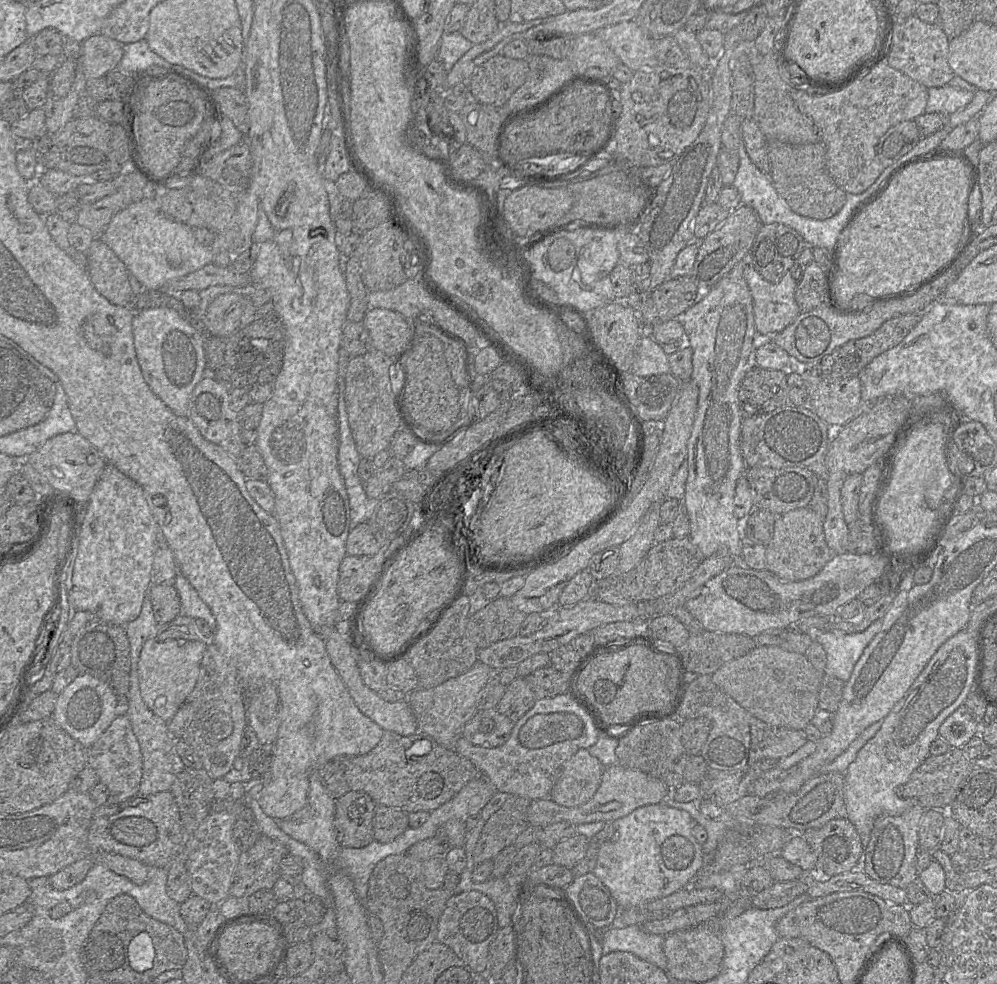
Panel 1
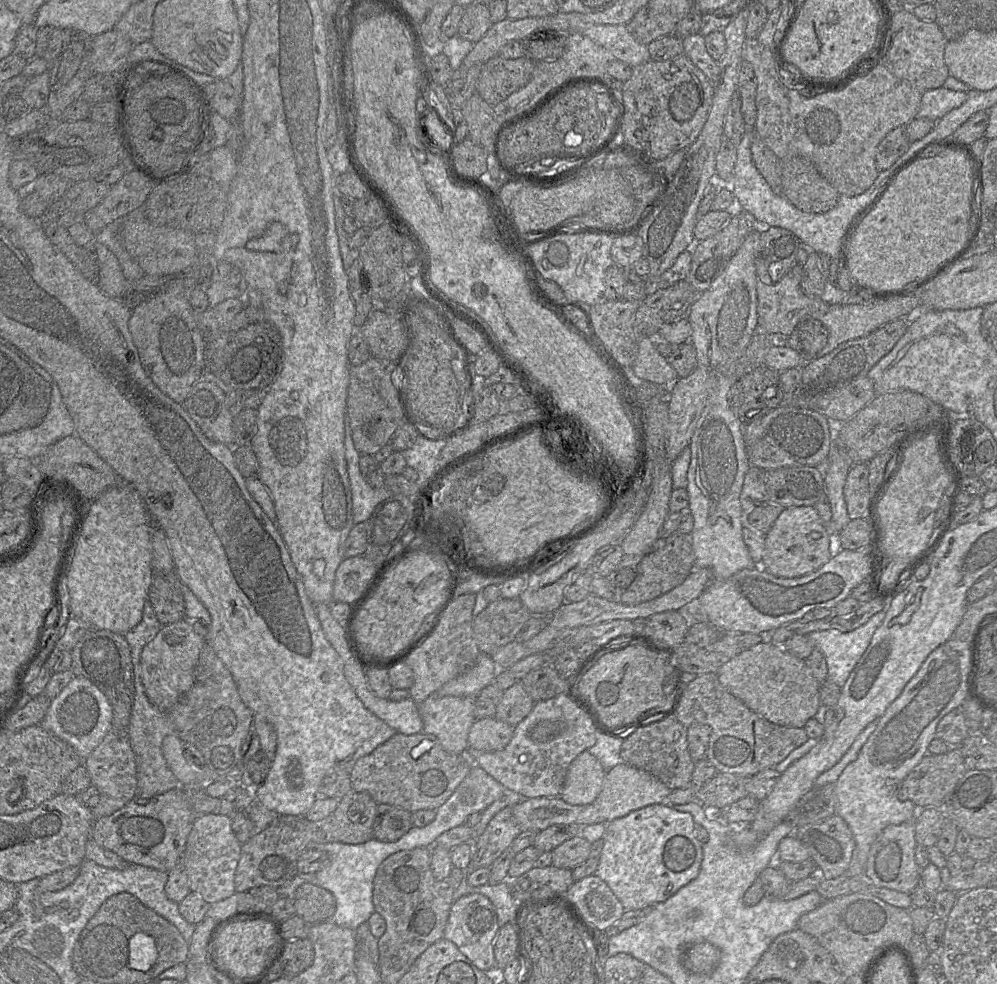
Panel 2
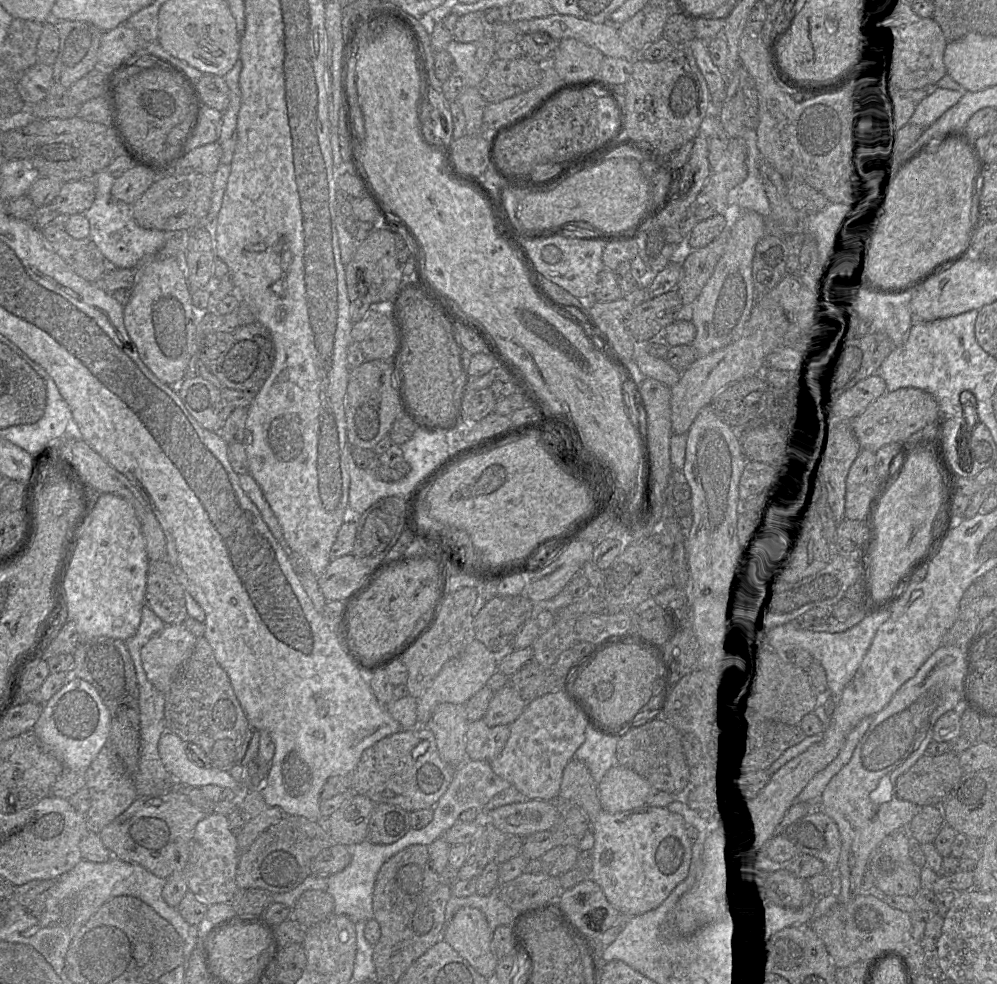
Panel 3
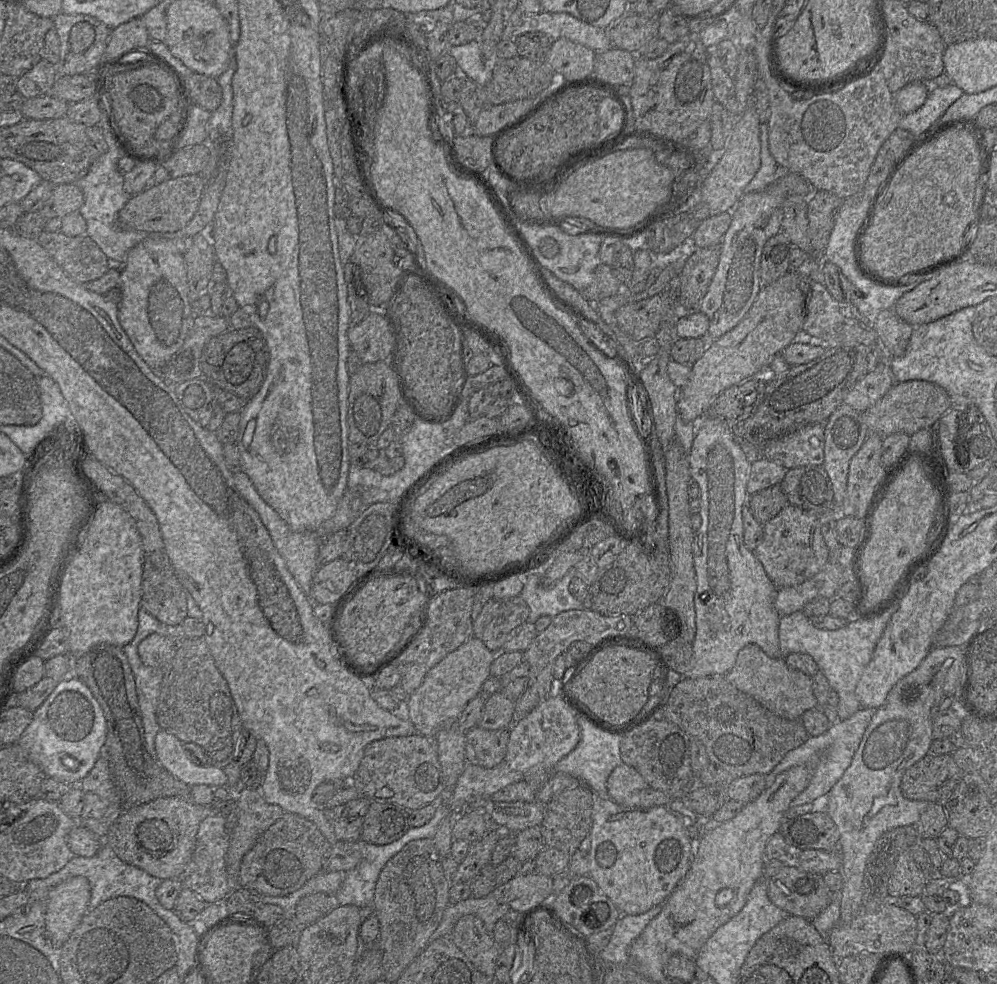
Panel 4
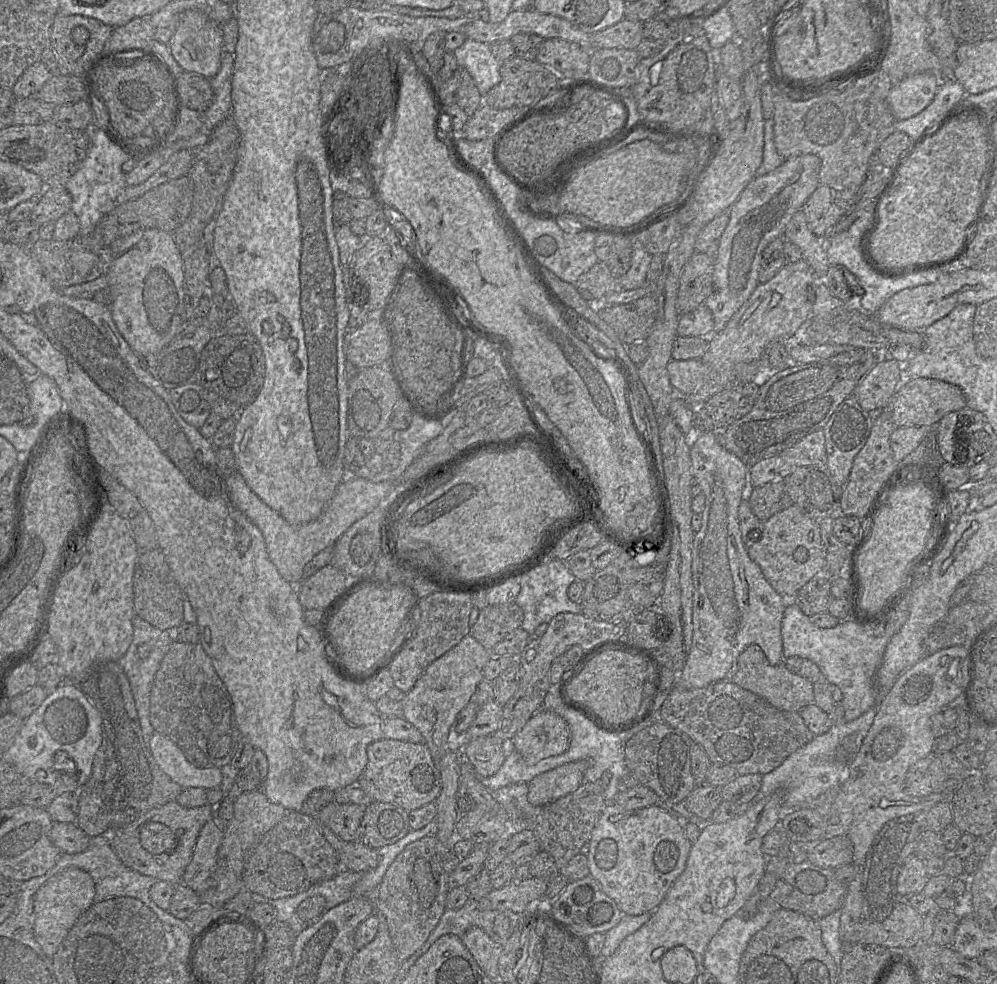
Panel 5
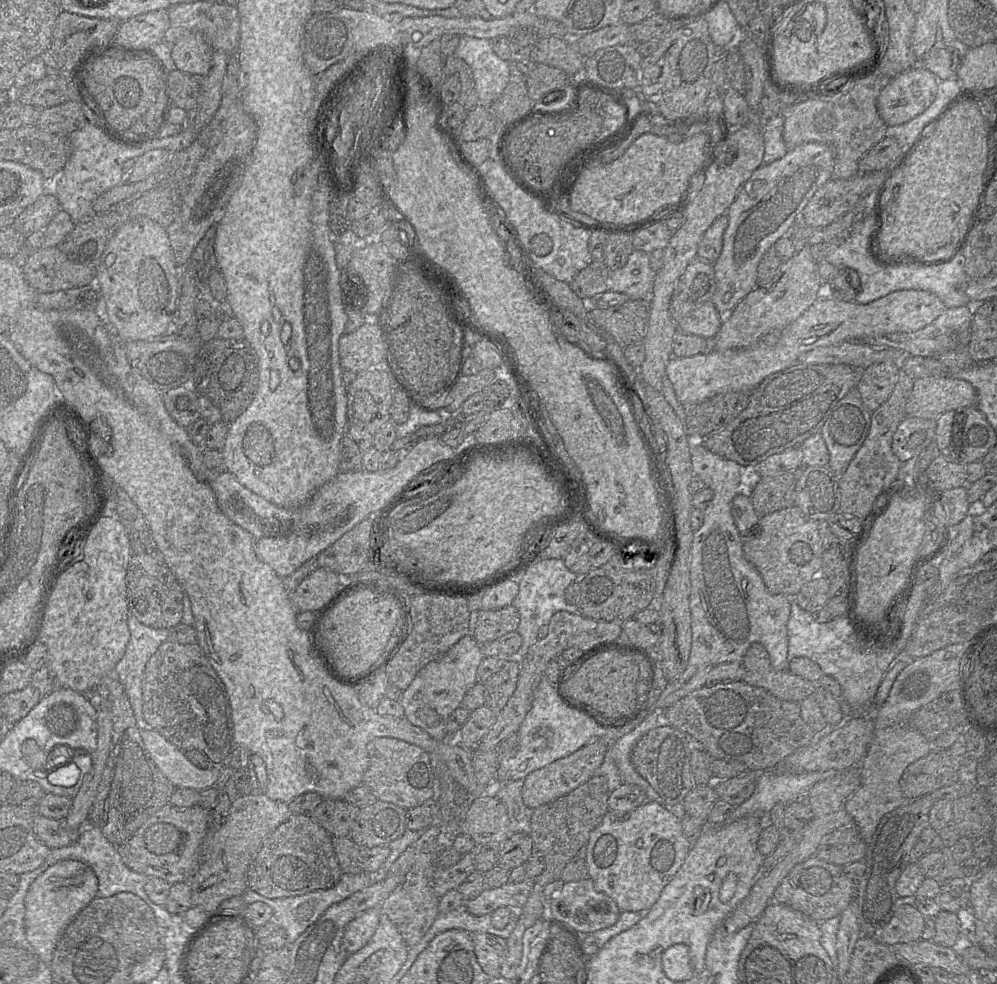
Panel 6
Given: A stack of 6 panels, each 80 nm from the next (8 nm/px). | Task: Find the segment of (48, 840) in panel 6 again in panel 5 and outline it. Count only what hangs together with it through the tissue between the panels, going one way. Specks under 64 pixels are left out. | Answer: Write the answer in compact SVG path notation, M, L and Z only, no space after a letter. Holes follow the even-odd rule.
M53 821L49 838L61 853L76 854L88 848L91 837L76 823Z

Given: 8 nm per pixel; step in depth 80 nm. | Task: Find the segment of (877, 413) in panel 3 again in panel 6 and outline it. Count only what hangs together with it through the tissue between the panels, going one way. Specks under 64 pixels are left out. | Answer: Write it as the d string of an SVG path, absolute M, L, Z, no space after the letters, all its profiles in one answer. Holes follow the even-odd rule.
M950 376L914 379L906 416L936 420L944 413L977 405L977 392L969 382Z

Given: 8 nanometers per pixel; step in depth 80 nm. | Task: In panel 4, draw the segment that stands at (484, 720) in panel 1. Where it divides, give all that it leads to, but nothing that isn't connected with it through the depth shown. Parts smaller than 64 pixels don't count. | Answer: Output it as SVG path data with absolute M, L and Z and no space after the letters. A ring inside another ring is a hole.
M478 725L465 733L466 763L493 768L504 761L509 729L487 730Z

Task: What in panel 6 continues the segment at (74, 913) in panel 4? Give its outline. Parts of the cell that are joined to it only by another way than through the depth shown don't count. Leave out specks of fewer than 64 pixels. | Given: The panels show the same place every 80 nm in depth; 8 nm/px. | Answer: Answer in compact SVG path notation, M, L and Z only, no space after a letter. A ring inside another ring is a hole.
M62 860L47 868L30 885L25 896L26 939L50 967L54 950L64 931L76 916L88 906L98 892L98 878L94 871L80 861Z

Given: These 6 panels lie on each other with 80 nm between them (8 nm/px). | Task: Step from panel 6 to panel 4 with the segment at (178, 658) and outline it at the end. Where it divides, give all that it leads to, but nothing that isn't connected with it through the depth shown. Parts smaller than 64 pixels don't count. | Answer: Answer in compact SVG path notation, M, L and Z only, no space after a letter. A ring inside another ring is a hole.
M203 637L181 638L176 654L165 668L156 710L157 722L161 729L173 734L182 742L200 745L207 756L209 766L224 768L235 757L243 724L228 683L215 665L215 661Z

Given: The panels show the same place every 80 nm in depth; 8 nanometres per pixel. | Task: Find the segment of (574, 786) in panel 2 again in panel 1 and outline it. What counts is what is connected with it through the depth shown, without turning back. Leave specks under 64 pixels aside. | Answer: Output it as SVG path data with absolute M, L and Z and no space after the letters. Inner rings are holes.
M579 749L562 766L550 798L566 807L588 802L597 791L604 766L588 749Z

